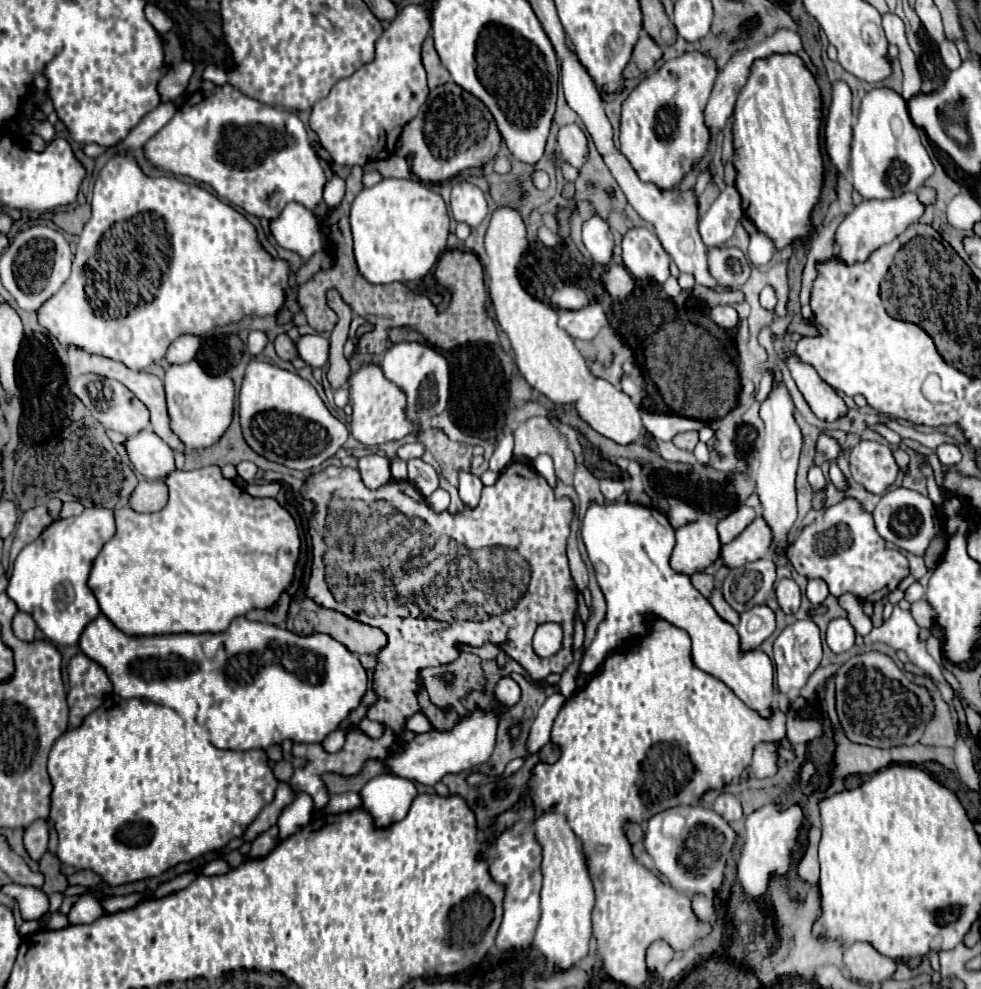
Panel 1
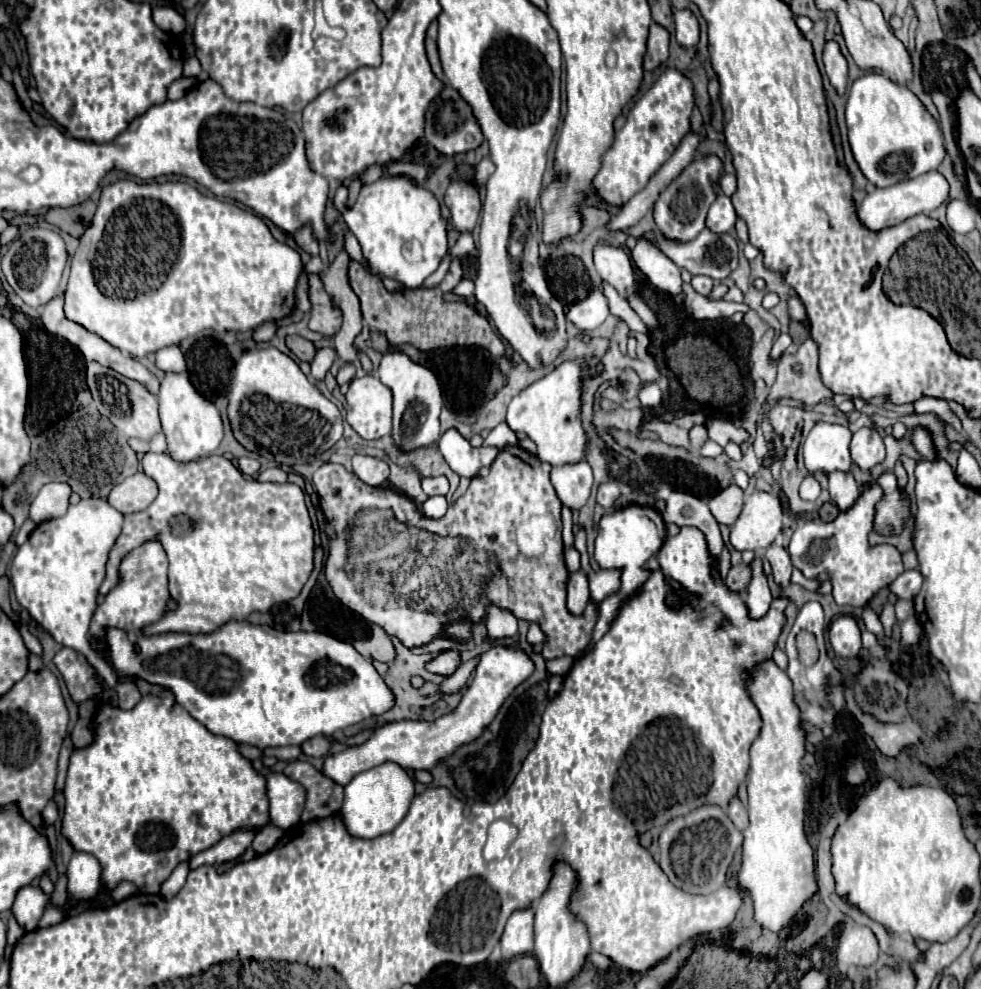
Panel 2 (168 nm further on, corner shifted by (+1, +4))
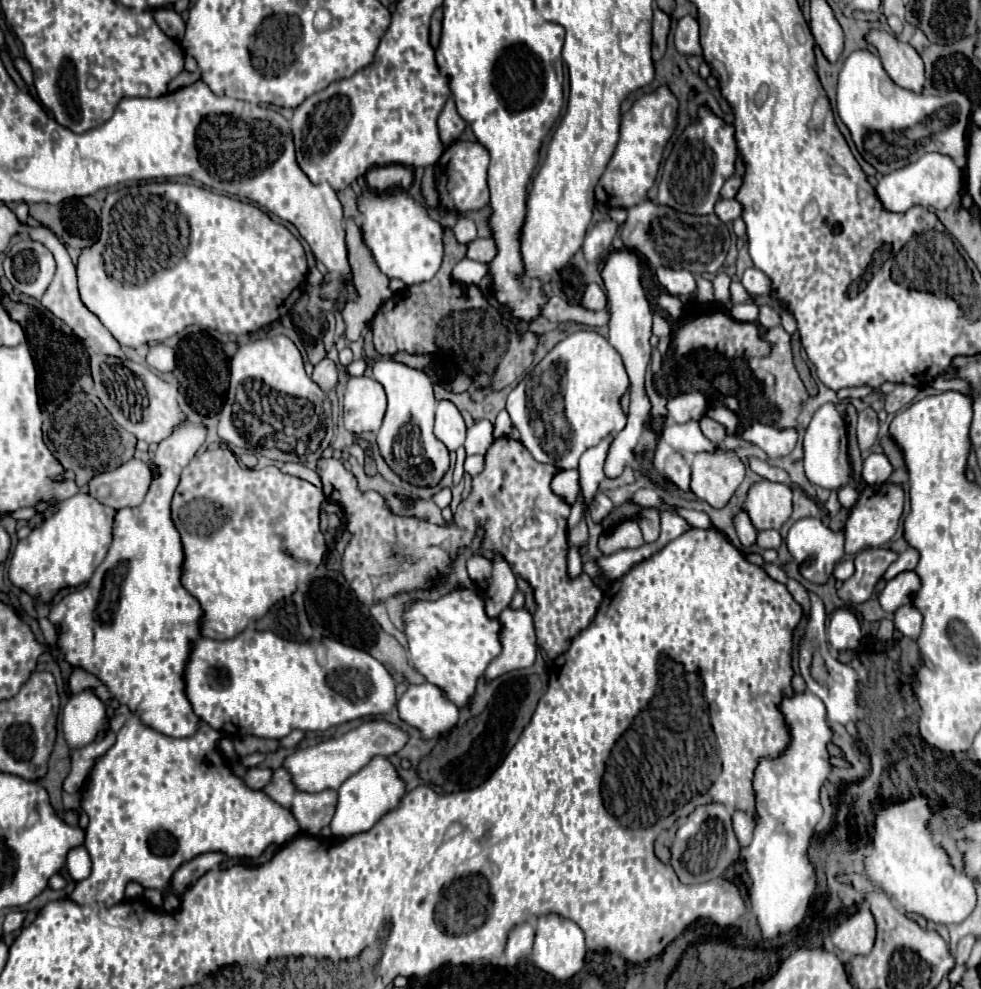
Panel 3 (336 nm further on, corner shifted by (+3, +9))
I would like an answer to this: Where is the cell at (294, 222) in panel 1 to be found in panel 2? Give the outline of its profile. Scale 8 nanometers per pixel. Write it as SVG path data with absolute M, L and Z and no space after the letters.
M304 225L302 229L298 229L292 237L300 249L304 249L310 255L318 255L318 239L314 237L314 231L310 225Z

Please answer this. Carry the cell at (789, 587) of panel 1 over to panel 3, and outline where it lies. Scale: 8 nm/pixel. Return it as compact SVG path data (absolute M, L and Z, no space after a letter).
M760 530L756 536L756 546L766 550L766 548L778 548L782 544L782 538L778 534L778 530Z

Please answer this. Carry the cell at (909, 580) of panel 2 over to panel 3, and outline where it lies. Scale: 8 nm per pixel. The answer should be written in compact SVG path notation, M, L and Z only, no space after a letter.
M910 546L906 552L902 552L902 554L898 556L896 562L892 562L892 564L888 566L888 570L884 572L884 578L890 580L890 578L894 578L894 574L898 574L898 572L902 572L902 570L914 570L916 564L918 564L918 556L920 556L918 550Z

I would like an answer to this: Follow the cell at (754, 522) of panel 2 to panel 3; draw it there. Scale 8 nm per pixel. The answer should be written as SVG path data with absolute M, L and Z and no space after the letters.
M762 480L748 490L744 510L750 514L756 530L780 530L792 514L792 490L786 484Z

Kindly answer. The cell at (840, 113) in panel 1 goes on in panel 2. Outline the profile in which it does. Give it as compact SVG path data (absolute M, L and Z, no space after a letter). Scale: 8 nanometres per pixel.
M828 41L824 45L824 67L826 67L826 75L832 83L832 87L836 89L836 93L844 95L846 85L848 85L848 65L834 41Z

